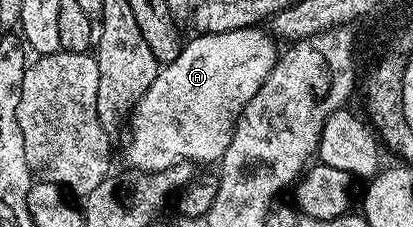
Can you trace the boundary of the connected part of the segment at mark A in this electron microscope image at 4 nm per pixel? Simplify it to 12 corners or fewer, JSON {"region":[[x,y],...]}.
{"region":[[266,28],[199,33],[129,114],[127,165],[218,162],[273,71]]}

